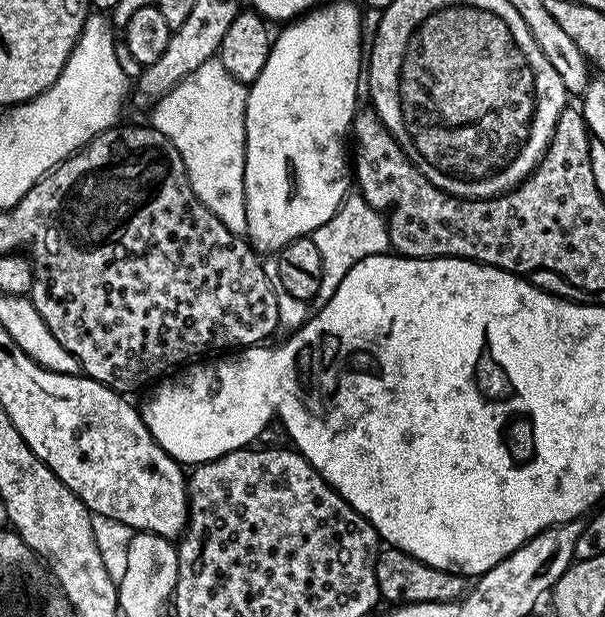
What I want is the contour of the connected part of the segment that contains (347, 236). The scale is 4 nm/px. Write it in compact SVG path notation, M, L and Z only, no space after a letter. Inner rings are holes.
M360 193L347 194L338 206L338 211L324 225L314 230L313 239L316 241L316 249L320 249L320 261L324 261L324 277L320 277L320 289L317 302L323 304L329 301L332 293L340 289L340 281L348 277L348 269L364 257L373 255L385 255L391 250L388 229L382 212L368 205L368 201Z

